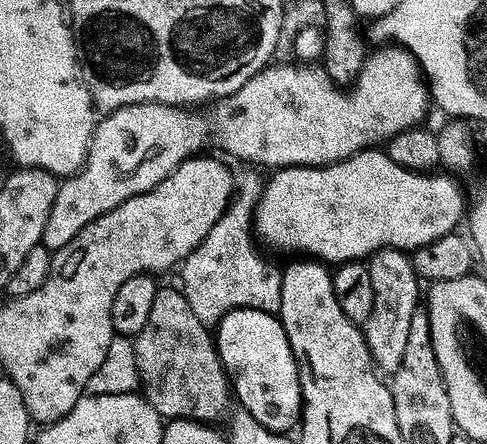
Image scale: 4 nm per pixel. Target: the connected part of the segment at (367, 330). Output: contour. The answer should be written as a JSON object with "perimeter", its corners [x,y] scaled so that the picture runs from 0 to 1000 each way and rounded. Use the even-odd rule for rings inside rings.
{"perimeter":[[[789,559],[772,568],[754,597],[760,635],[768,635],[768,707],[760,707],[743,745],[774,831],[789,842],[811,842],[828,820],[842,739],[867,685],[867,633],[844,583],[815,559]]]}

